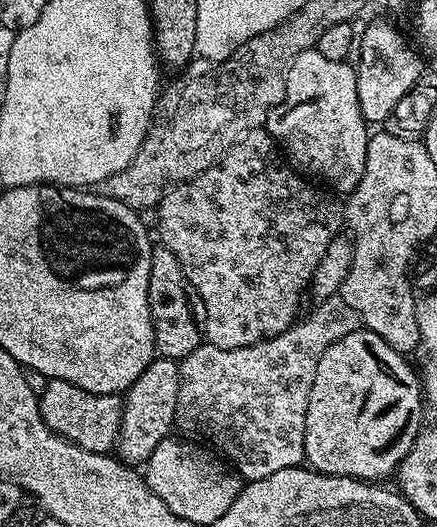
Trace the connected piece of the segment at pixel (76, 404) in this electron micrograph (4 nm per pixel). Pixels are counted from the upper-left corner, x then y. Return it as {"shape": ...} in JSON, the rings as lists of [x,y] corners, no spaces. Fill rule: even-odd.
{"shape":[[[48,379],[44,385],[44,392],[38,398],[42,421],[46,421],[46,425],[54,434],[69,439],[71,443],[90,453],[106,455],[115,448],[124,412],[124,400],[120,395],[86,393],[86,389],[70,385],[70,381]]]}

